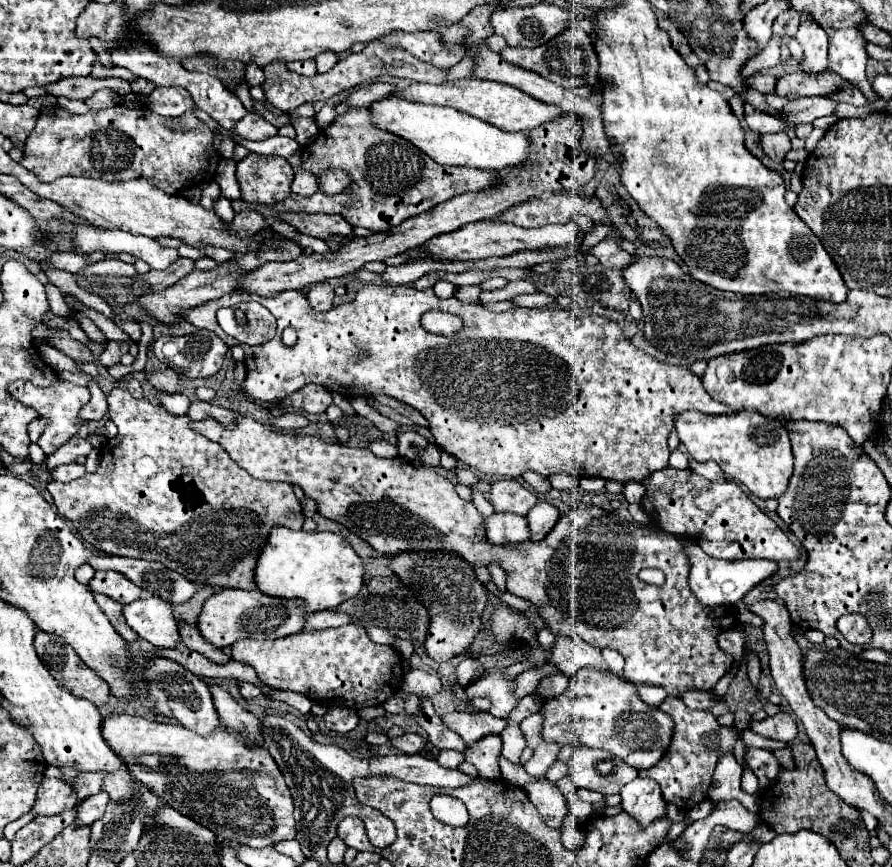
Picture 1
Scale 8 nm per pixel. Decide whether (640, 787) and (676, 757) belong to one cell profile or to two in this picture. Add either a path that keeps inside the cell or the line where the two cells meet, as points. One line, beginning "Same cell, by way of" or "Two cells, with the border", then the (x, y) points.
Two cells, with the border (638, 777), (650, 778), (654, 779), (654, 781), (657, 781), (659, 783), (661, 792), (663, 793), (663, 798), (666, 800), (666, 803)

